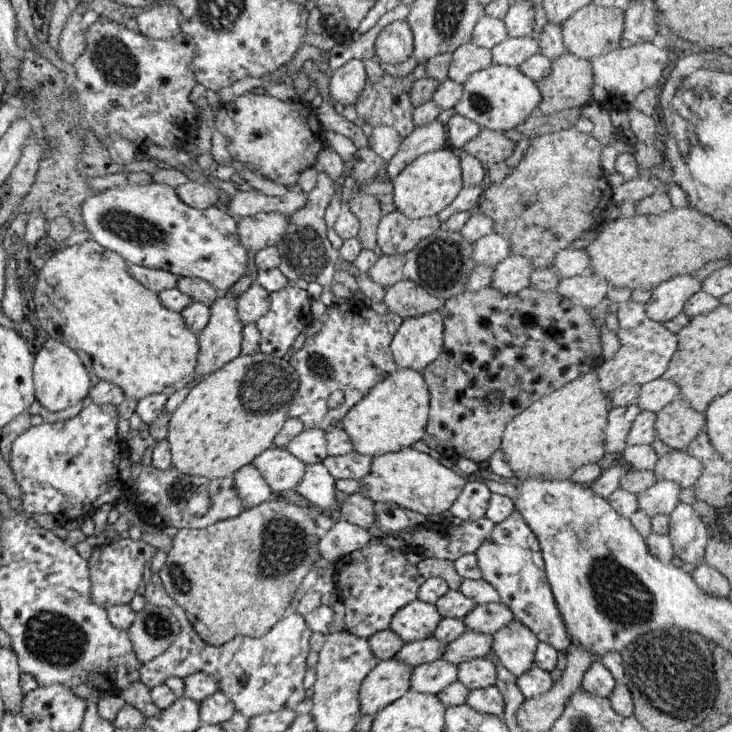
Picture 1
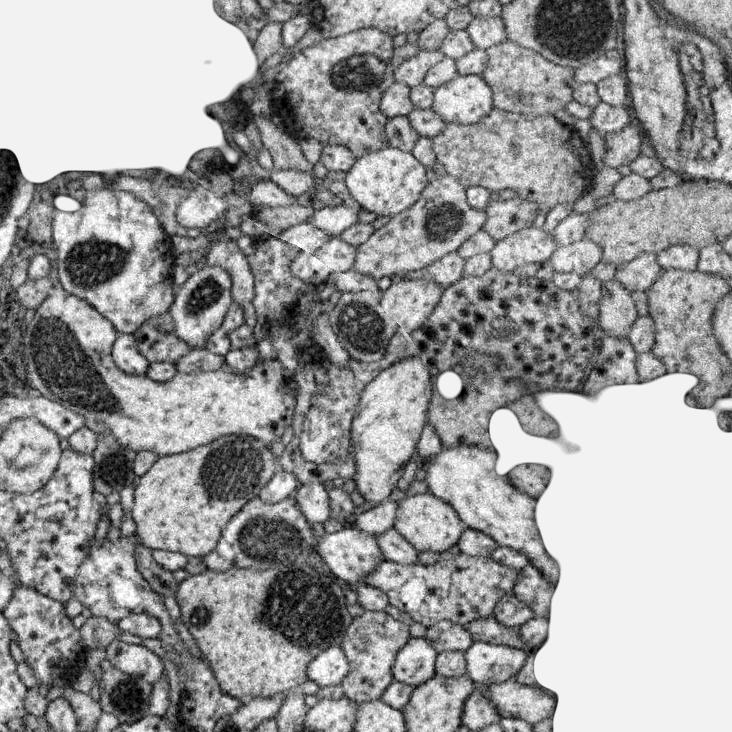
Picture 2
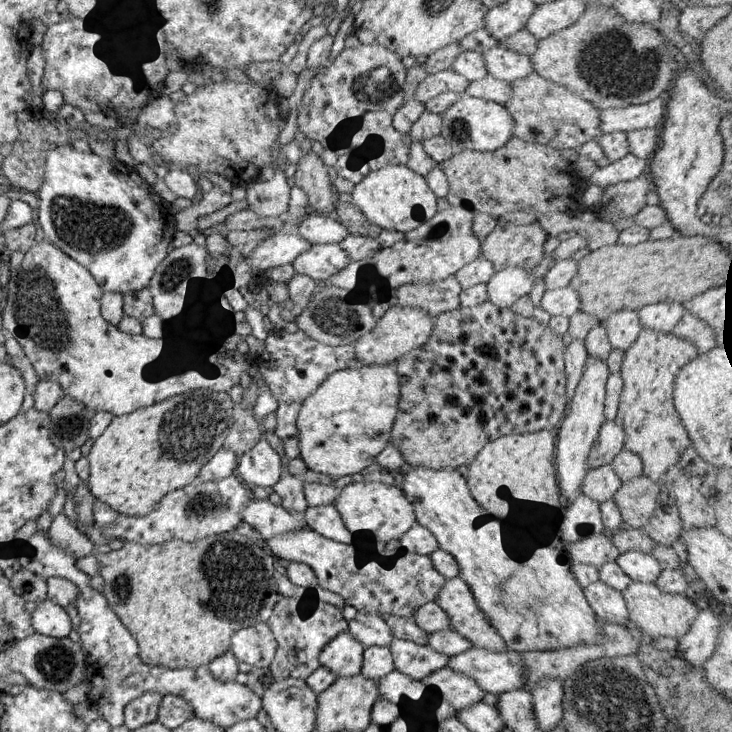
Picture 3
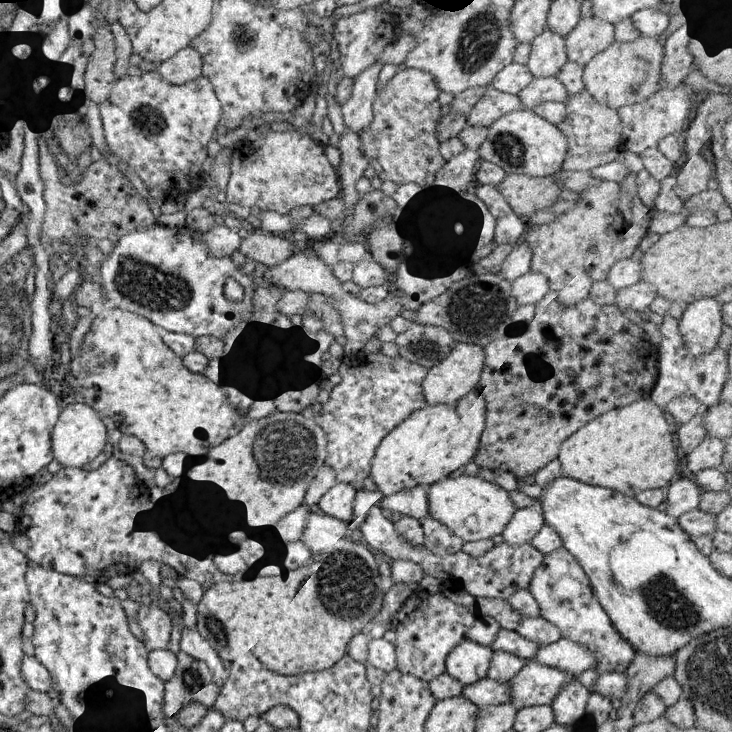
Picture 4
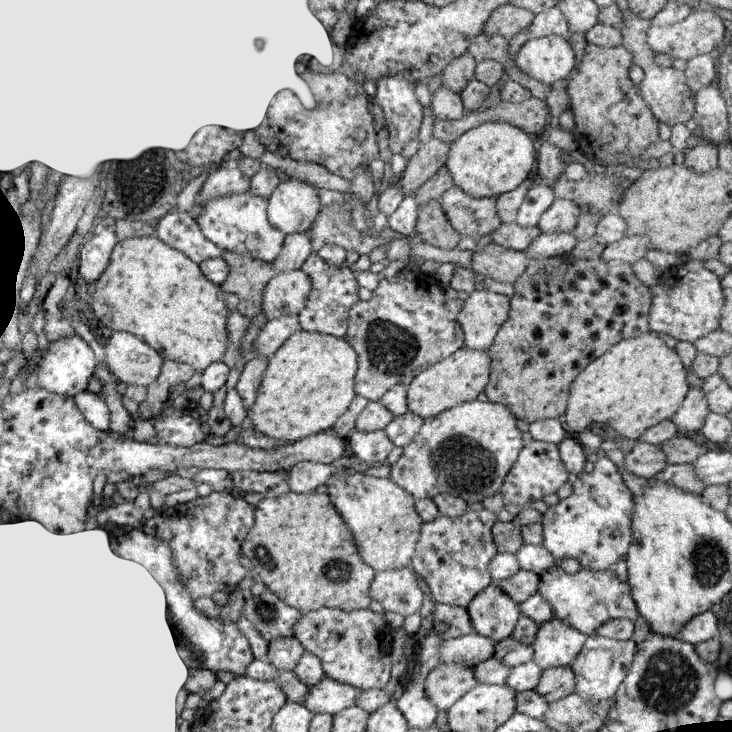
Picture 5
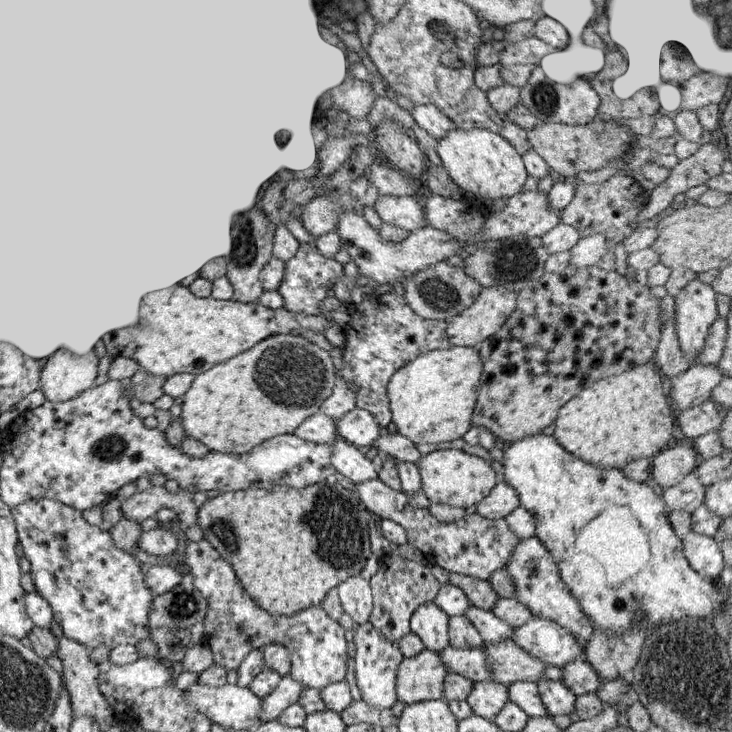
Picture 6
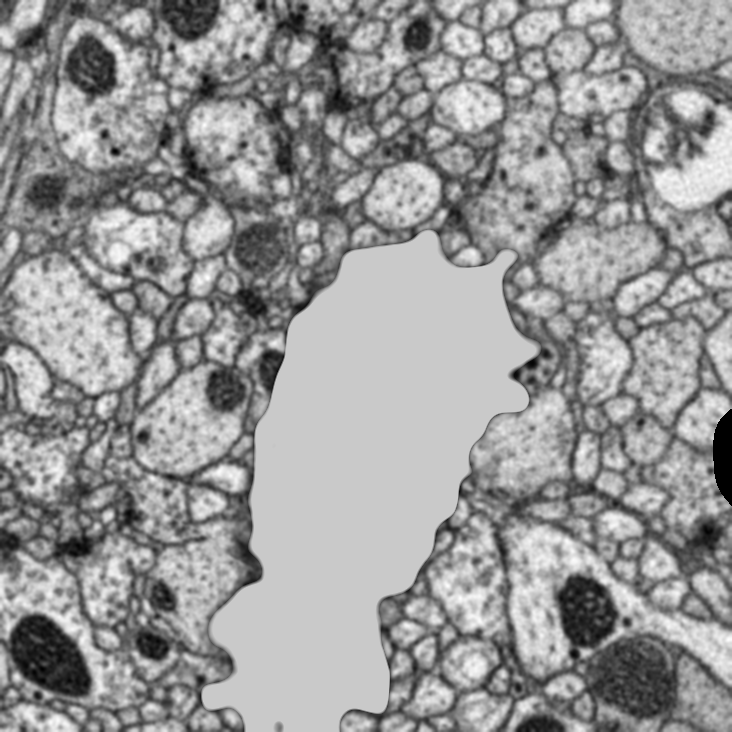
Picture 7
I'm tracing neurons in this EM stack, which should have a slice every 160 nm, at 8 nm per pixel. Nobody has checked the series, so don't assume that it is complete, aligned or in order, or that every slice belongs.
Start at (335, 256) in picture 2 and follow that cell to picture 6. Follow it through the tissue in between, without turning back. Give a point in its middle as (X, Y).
(405, 213)

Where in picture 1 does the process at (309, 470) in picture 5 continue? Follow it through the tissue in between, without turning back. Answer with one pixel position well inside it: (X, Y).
(254, 491)

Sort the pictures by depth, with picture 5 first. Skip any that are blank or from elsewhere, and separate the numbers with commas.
5, 7, 1, 4, 6, 3, 2

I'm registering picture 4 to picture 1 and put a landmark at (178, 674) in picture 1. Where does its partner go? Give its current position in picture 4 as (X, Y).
(246, 703)

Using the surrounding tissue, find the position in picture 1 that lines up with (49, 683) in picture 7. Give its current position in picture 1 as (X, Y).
(59, 667)

